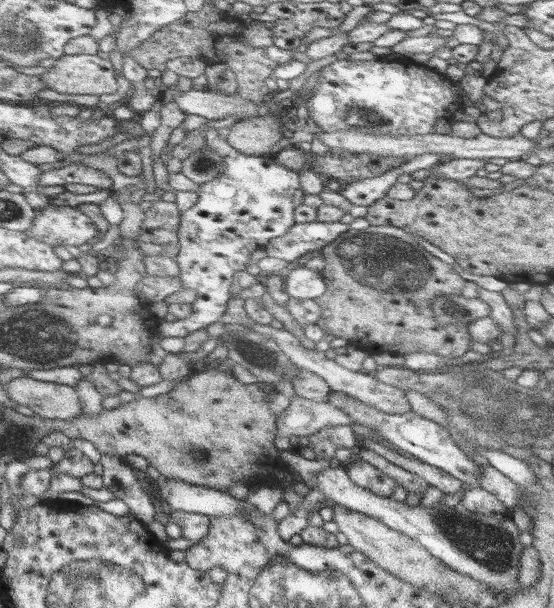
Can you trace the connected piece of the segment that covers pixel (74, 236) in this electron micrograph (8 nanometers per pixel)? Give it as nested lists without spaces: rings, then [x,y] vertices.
[[[49,205],[45,209],[35,208],[35,221],[25,233],[41,243],[77,246],[93,241],[97,227],[85,215],[59,217],[59,207]]]

